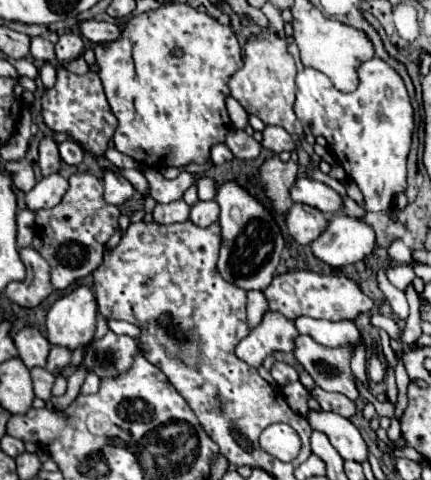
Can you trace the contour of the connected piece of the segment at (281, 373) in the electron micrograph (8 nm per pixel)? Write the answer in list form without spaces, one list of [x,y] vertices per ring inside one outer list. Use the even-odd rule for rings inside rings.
[[[276,361],[276,363],[272,365],[272,371],[270,371],[270,373],[272,373],[274,381],[276,381],[280,387],[298,381],[298,373],[296,373],[296,369],[290,367],[290,365],[284,363],[284,361]]]

